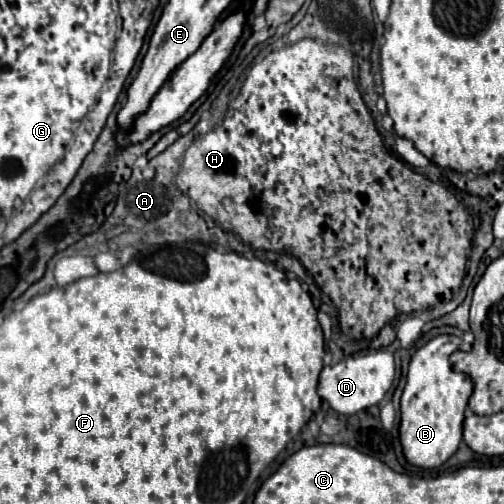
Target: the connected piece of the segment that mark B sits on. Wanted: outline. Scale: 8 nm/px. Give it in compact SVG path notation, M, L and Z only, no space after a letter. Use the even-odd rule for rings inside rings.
M441 334L415 350L407 370L407 384L401 396L399 440L409 464L419 468L437 468L447 462L463 436L463 418L471 396L471 378L451 368L449 356L455 350L469 350L459 336Z

